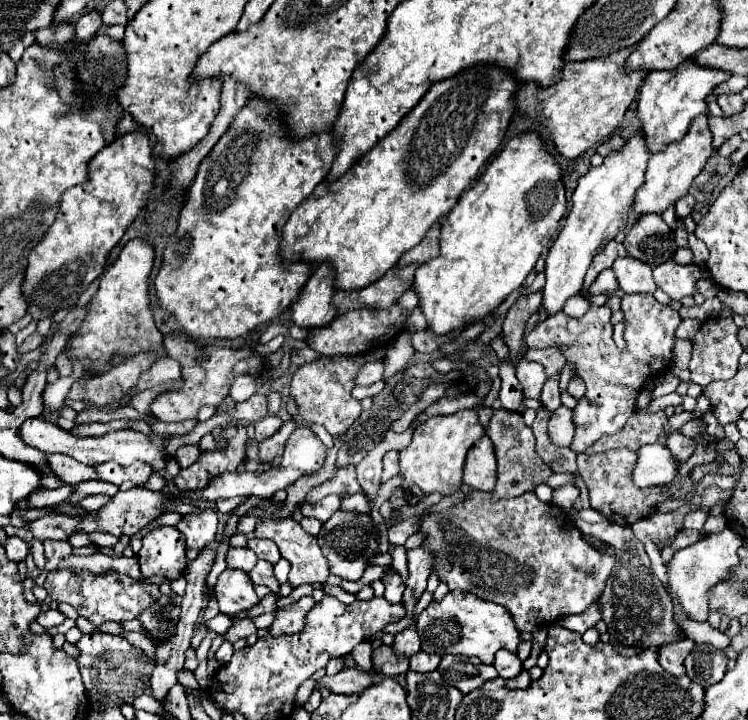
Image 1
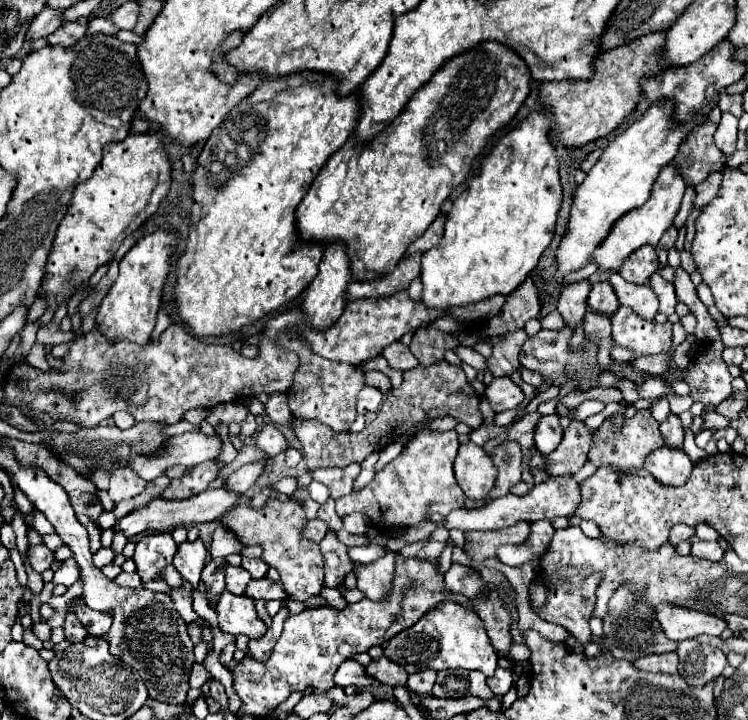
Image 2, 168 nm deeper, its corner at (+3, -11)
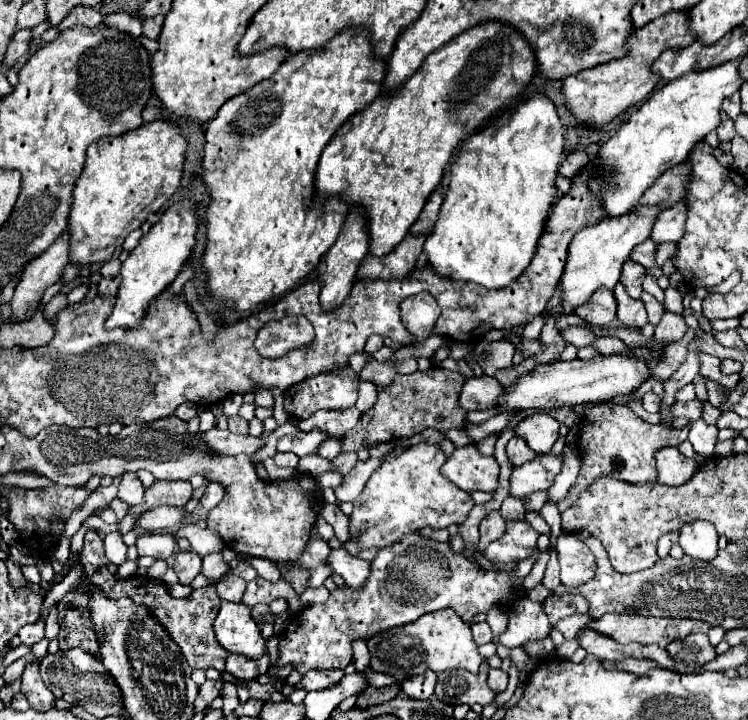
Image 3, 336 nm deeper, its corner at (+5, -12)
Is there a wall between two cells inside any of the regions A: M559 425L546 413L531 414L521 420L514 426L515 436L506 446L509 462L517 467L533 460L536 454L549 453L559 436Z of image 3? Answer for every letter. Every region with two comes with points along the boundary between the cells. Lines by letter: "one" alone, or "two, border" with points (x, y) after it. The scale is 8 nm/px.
A: two, border (515, 435), (519, 436), (536, 453)

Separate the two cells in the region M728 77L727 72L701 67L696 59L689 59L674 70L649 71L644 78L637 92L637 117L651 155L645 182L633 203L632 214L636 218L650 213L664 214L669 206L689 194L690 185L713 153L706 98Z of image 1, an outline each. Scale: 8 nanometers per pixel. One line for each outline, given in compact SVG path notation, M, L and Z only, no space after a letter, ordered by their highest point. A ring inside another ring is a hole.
M696 59L685 60L674 70L649 71L637 92L637 117L641 121L643 136L651 153L664 150L668 144L681 140L692 121L701 114L708 114L706 98L713 93L716 85L728 79L723 71L701 67Z
M701 114L692 121L690 129L681 140L668 144L664 150L651 153L645 172L645 182L637 191L633 203L632 214L635 217L645 214L661 215L666 212L669 206L676 205L676 202L689 194L690 185L705 168L705 164L712 156L712 134L707 124L708 114Z

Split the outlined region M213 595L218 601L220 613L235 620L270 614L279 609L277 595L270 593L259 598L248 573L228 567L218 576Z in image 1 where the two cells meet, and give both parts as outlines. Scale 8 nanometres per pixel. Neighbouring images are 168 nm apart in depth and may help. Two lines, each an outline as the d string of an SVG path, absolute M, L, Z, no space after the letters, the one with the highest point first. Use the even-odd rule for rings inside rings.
M228 567L218 576L213 595L218 601L220 613L233 618L261 602L248 573Z
M270 593L264 598L261 599L261 602L259 602L255 607L250 609L249 611L244 611L238 615L235 616L235 620L242 620L244 618L250 618L250 617L256 617L263 613L272 613L276 612L279 609L279 605L277 603L277 595L274 593Z

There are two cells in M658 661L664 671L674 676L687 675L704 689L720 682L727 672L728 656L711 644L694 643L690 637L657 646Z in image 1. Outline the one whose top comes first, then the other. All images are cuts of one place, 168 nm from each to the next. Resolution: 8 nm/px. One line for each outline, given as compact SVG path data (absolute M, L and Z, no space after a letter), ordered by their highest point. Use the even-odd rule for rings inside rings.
M690 637L671 644L657 646L658 661L664 671L674 676L683 676L686 673L684 661L694 649L694 640Z
M695 643L684 661L685 675L706 689L724 677L728 660L724 650L712 647L711 644Z

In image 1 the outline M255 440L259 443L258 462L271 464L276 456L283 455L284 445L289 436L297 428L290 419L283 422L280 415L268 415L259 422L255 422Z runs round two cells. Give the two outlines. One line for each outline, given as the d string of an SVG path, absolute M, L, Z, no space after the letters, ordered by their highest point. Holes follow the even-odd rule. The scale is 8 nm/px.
M268 415L259 422L255 422L255 440L260 443L270 438L280 427L283 426L283 420L280 415Z
M292 419L283 422L283 426L280 427L280 430L277 430L270 438L258 444L260 452L258 452L257 461L262 462L262 464L271 464L276 456L282 457L284 445L287 442L286 440L288 440L296 428L296 424Z

